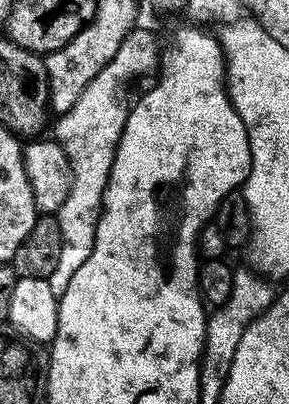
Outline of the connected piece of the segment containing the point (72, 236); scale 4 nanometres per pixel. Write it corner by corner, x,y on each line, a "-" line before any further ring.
134,27
127,38
123,38
123,46
119,46
115,58
111,58
111,62
107,62
107,66
103,66
103,70
99,70
99,74
95,74
91,82
87,82
87,90
79,94
79,102
75,102
71,110
56,117
57,125
54,126
52,135
63,146
73,171
71,194
67,194
67,202
63,202
63,206
55,213
59,230
63,234
63,250
59,254
59,263
55,266
55,274
51,274
48,281
51,292
57,299
66,292
75,270
79,270
79,266
87,262
95,246
95,230
97,220
101,217
103,190
107,186
111,162
115,158
119,138
129,117
130,105
125,104
125,83
132,76
141,76
152,68
154,71
159,64
157,36
141,27

